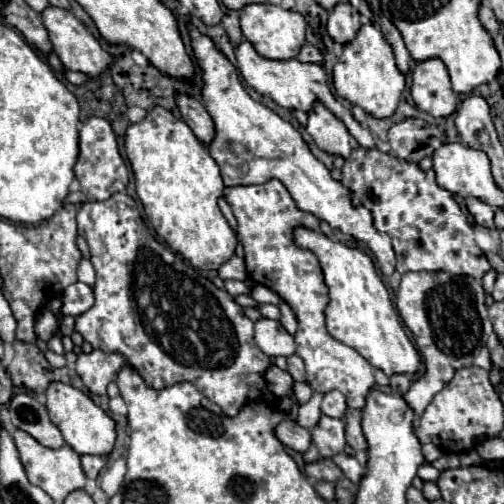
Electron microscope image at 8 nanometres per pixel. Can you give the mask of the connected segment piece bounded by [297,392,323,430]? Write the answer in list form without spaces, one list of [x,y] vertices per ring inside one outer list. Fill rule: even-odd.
[[[315,392],[307,404],[299,406],[299,418],[297,418],[297,424],[299,424],[299,426],[311,430],[311,428],[319,422],[319,418],[321,418],[321,410],[319,410],[321,398],[323,398],[323,396]]]

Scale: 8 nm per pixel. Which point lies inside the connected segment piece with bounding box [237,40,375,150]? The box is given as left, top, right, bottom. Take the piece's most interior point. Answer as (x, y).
(294, 85)

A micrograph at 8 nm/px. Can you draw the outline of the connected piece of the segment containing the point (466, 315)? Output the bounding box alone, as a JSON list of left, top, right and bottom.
[395,272,491,416]

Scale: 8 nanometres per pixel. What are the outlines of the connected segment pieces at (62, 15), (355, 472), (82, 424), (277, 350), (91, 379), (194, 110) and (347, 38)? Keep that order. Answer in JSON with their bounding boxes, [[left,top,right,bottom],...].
[[41,6,113,78],[331,452,365,482],[45,382,115,456],[255,318,295,356],[75,350,125,394],[175,92,215,144],[327,2,361,44]]

